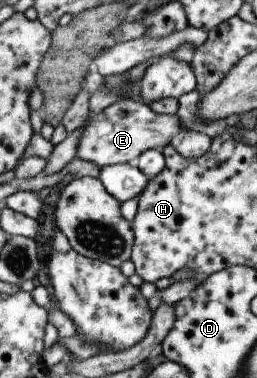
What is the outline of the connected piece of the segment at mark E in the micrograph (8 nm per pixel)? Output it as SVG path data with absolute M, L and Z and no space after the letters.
M139 99L115 101L84 125L82 135L78 139L76 158L92 163L99 169L125 162L135 162L136 158L146 150L160 151L164 147L172 146L184 129L176 113L156 114Z

